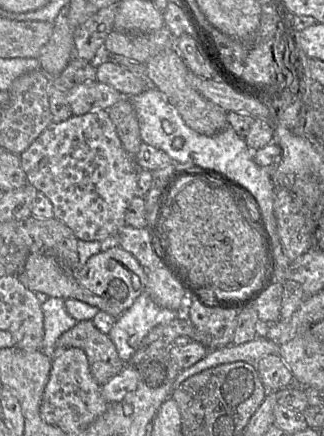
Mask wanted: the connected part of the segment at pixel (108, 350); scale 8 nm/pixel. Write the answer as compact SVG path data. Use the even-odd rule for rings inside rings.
M91 320L77 322L59 337L55 347L82 349L87 356L91 374L100 385L119 374L126 365L108 334L98 330Z

